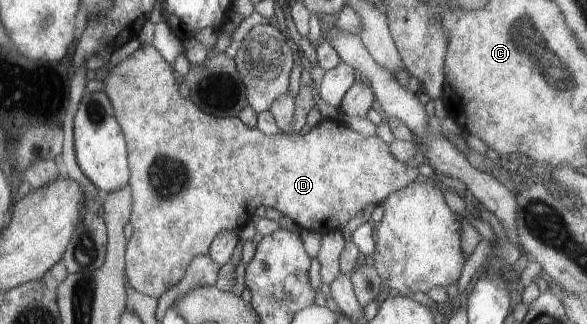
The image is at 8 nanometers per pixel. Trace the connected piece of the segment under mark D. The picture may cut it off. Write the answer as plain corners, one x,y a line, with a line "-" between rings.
142,43
131,56
126,58
126,60
119,62
119,60
116,59
117,58
114,57
114,59
102,69
99,73
99,77
104,82
104,92
107,94
113,106
113,115
122,131
127,150
129,170
127,185
131,190
131,213
129,214
129,223
132,226
132,233
130,239
125,244
125,278
128,284
140,294
146,294
146,296
158,299
164,291
173,287
182,278
186,267
193,258
207,254
209,251
209,244
212,242
216,233
226,230
236,230
239,232
241,228
244,228
244,226
250,222
250,218
252,218
253,212
258,206
276,208
282,215
288,216
290,220
293,220
299,229
305,228
307,231
313,231
323,235
328,231
340,230
348,220
355,214
358,214
366,205
375,206
381,204
387,197
387,194
420,178
418,169
411,165
411,163
396,160
389,146
385,144
380,137
376,135
369,137
362,136
356,131
350,130
346,124
343,124
340,120
322,118
313,129
310,129
308,134
300,136
298,133
294,132
292,132
292,134
286,134
279,131
267,135
257,127
250,128
242,124
242,121
237,116
214,118
211,114
206,114
203,110
200,110
188,96
185,98
180,96
177,91
178,82
176,82
172,75
171,66
168,62
164,61
164,58
162,58
152,45

